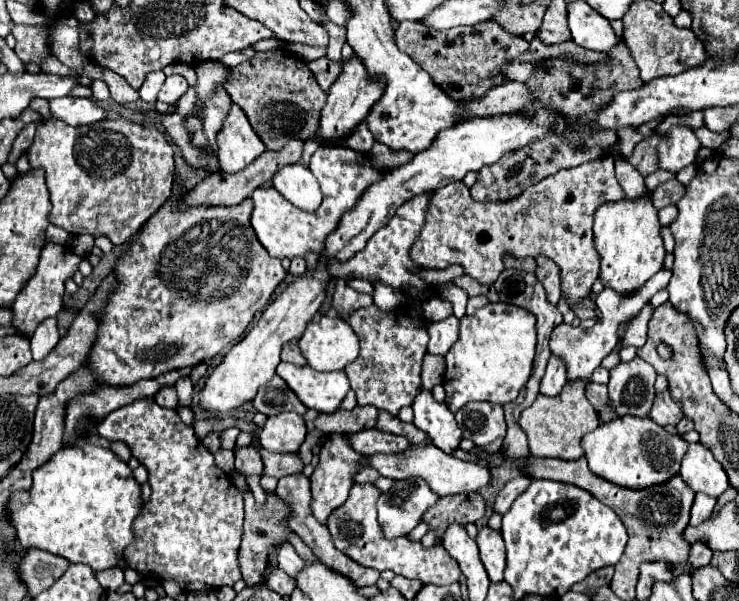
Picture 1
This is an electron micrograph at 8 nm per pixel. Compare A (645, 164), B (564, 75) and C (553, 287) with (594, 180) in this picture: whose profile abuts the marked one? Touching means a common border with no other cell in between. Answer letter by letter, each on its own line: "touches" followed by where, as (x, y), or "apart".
A: apart
B: touches (530, 186)
C: touches (556, 265)

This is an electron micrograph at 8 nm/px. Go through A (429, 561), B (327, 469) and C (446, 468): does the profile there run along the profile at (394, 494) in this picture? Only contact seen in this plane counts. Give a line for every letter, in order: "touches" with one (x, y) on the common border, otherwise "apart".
A: touches (381, 525)
B: apart
C: touches (434, 491)

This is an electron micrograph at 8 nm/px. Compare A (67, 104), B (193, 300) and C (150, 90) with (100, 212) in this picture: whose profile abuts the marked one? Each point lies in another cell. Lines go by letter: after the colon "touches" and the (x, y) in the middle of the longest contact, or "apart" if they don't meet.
A: touches (79, 125)
B: touches (153, 214)
C: apart

